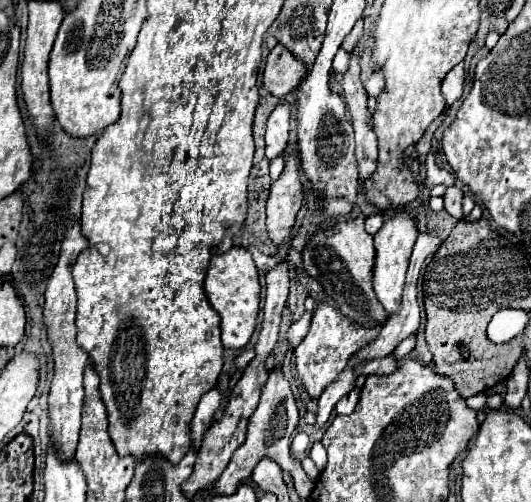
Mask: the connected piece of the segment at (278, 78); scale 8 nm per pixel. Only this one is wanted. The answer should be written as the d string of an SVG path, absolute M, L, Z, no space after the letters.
M278 44L268 54L268 60L266 60L266 66L264 66L262 86L270 94L274 94L278 98L284 98L288 92L292 92L302 82L304 74L306 74L304 62L298 60L282 44Z

